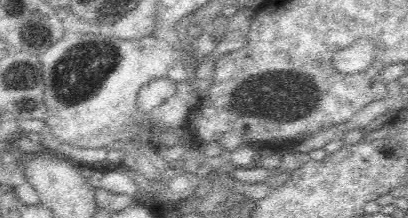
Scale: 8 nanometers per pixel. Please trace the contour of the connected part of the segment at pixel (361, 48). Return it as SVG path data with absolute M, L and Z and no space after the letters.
M357 39L351 47L333 55L333 67L339 73L359 73L371 65L375 57L375 43L371 39Z

